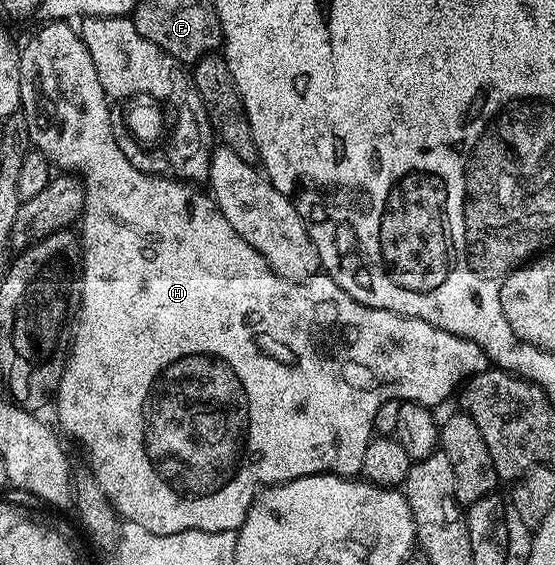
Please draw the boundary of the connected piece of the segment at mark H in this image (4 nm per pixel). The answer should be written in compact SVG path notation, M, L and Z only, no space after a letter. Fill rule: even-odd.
M52 21L41 26L39 33L34 33L26 41L26 46L21 46L18 62L20 63L20 95L22 103L20 112L28 119L28 131L30 132L30 143L35 150L38 150L46 157L51 166L57 167L59 170L65 171L70 175L77 175L84 179L86 186L86 198L84 199L84 207L82 208L82 216L80 218L80 240L82 243L82 306L78 309L78 319L74 326L74 339L70 347L70 356L66 358L66 366L62 372L62 378L58 384L58 392L56 394L56 405L58 401L58 425L57 428L63 434L67 433L70 437L75 437L82 444L82 449L86 452L86 457L90 460L88 466L89 472L93 474L96 483L100 485L101 491L107 496L107 499L114 506L115 512L122 521L131 521L137 523L139 527L144 527L144 531L155 533L156 535L176 535L184 531L237 531L250 510L250 504L253 503L255 497L264 489L270 488L272 485L283 485L285 481L295 481L301 477L308 475L316 475L317 473L337 473L340 477L347 479L353 478L355 475L361 474L362 464L364 463L364 451L368 437L258 437L258 433L250 433L250 437L242 437L242 405L246 405L246 401L250 401L250 421L262 421L262 417L266 417L266 421L270 421L270 413L274 413L274 409L286 409L286 405L282 405L282 401L298 401L298 397L270 397L270 393L302 393L302 389L306 389L306 385L314 385L314 373L309 373L308 367L314 365L314 361L310 361L310 349L306 349L306 333L310 333L310 337L318 337L318 333L326 333L326 353L330 353L330 357L326 357L326 369L334 369L334 373L339 373L338 361L342 361L342 353L346 353L346 361L378 361L378 365L390 365L390 369L398 369L398 373L402 373L402 385L406 385L406 373L410 373L410 393L414 393L414 398L418 397L415 402L417 405L425 405L431 407L440 403L441 400L455 396L456 390L463 383L470 380L475 373L482 373L488 367L488 358L486 353L479 345L452 335L448 331L444 331L440 327L436 327L432 323L424 323L415 317L401 317L398 313L392 311L384 311L376 307L367 307L364 303L360 303L356 299L352 299L352 295L348 295L344 290L335 286L334 282L329 280L325 272L319 271L314 274L309 281L284 281L280 275L276 275L276 271L272 271L272 267L268 267L266 260L260 255L260 251L256 251L256 247L252 247L248 243L244 243L244 239L240 239L240 235L236 235L232 223L228 223L228 219L224 219L224 215L218 209L218 205L214 202L213 196L209 192L203 191L201 188L195 187L193 184L187 183L181 179L175 179L170 175L161 177L153 177L144 171L136 171L136 167L132 167L132 163L128 163L124 151L120 151L120 147L116 147L116 139L112 135L112 127L110 126L110 114L112 112L111 102L106 95L106 86L100 83L100 75L96 75L96 67L92 63L92 55L88 55L88 47L82 41L81 32L77 28L74 29L73 24L66 21ZM338 337L346 337L346 341L342 341L342 345L346 345L346 349L330 349L330 345L338 345ZM288 348L294 352L292 355L286 356L286 365L290 365L290 369L286 369L286 365L278 365L274 361L270 361L270 357L260 355L262 349L275 349L276 351L284 351Z

